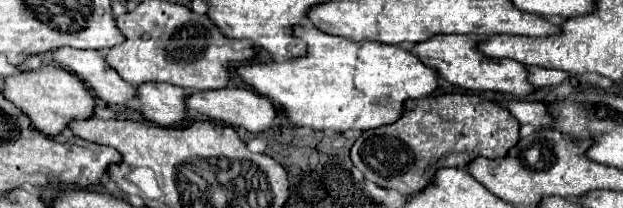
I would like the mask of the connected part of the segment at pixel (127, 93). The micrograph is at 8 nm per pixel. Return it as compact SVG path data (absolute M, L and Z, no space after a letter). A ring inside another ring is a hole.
M60 48L52 52L54 60L74 72L92 92L106 104L128 106L136 98L136 86L128 84L120 78L120 74L110 68L98 50L74 50L74 48Z

